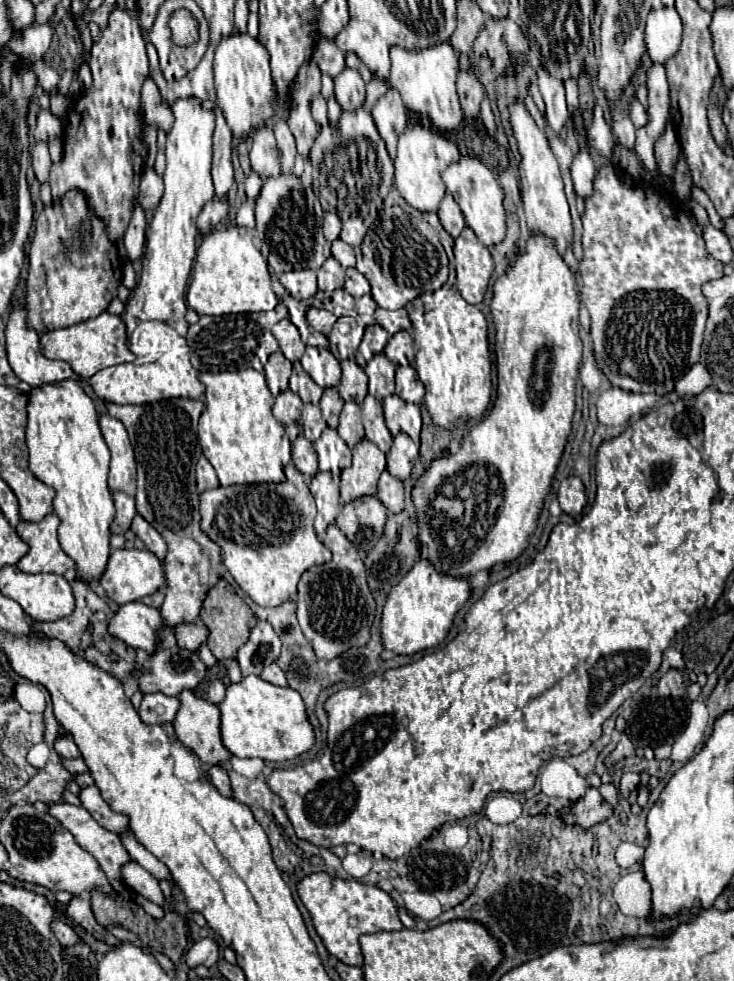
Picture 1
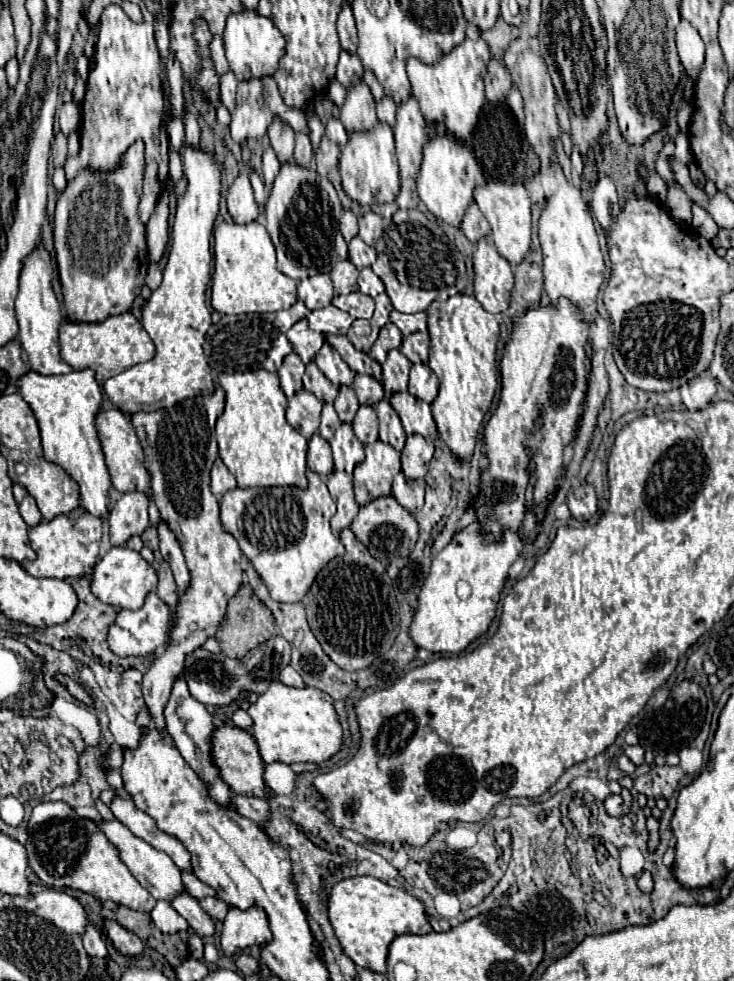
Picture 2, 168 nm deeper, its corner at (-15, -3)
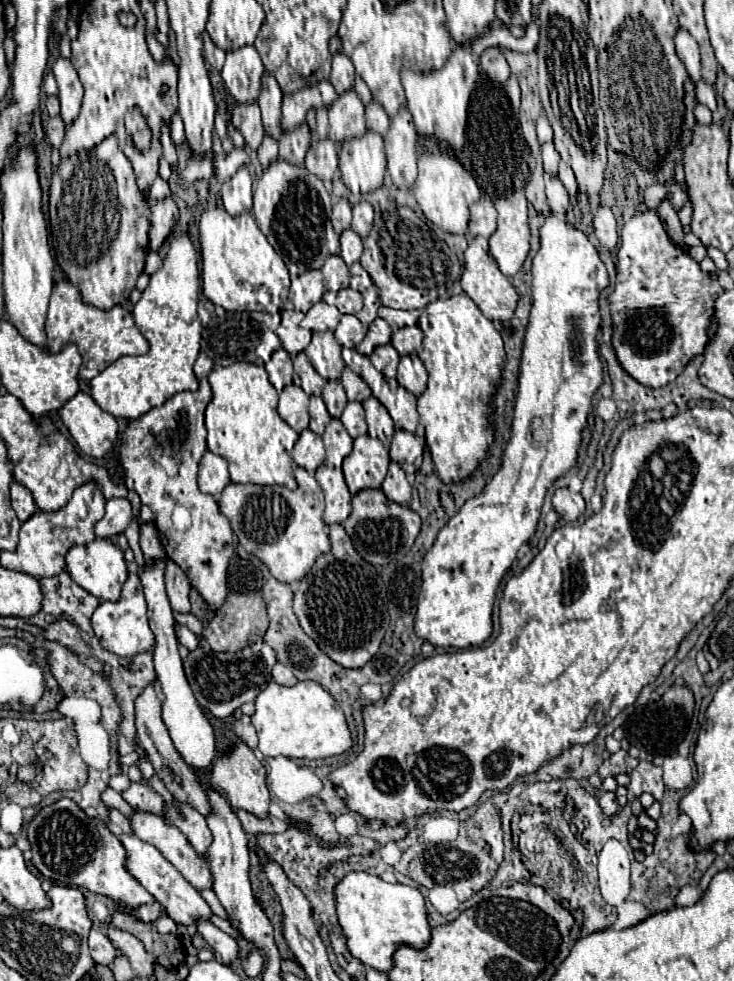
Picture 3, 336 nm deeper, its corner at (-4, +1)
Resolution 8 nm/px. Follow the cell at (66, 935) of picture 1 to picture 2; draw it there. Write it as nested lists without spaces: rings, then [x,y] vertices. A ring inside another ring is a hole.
[[[88,924],[88,928],[86,928],[84,948],[86,948],[86,952],[90,956],[96,956],[96,958],[106,958],[108,956],[108,948],[106,948],[106,944],[102,940],[102,932],[92,924]]]

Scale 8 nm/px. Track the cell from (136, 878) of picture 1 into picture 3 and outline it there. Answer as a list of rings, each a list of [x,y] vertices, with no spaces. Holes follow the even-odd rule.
[[[197,920],[197,930],[205,938],[205,942],[221,956],[223,964],[229,964],[231,960],[237,958],[239,946],[237,946],[235,938],[231,938],[229,934],[221,932],[219,928],[215,928],[209,920]]]

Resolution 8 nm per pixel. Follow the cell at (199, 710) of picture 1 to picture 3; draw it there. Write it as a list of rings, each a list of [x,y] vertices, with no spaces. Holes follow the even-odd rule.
[[[235,742],[231,750],[217,754],[215,766],[213,766],[213,784],[221,788],[229,800],[229,804],[237,810],[243,808],[247,812],[253,812],[255,816],[267,816],[269,808],[269,790],[265,786],[265,768],[263,764],[255,758],[253,750],[245,742]]]

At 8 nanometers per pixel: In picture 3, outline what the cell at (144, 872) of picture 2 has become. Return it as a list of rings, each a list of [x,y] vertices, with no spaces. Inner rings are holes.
[[[121,834],[121,836],[119,836],[119,842],[123,844],[123,848],[125,848],[125,852],[127,852],[127,860],[125,860],[127,872],[129,872],[159,904],[165,906],[167,914],[169,914],[175,922],[179,922],[179,924],[183,924],[183,926],[189,926],[189,924],[197,922],[197,918],[209,920],[211,910],[209,910],[209,906],[205,904],[205,900],[201,898],[201,894],[177,872],[177,868],[175,868],[155,846],[151,846],[151,844],[147,844],[147,842],[139,840],[139,838],[133,836],[133,834]]]

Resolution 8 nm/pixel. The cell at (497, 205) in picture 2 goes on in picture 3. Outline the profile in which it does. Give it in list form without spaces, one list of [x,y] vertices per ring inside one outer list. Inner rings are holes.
[[[523,192],[493,200],[497,210],[497,230],[489,238],[489,250],[505,276],[513,276],[529,252],[527,200]]]

